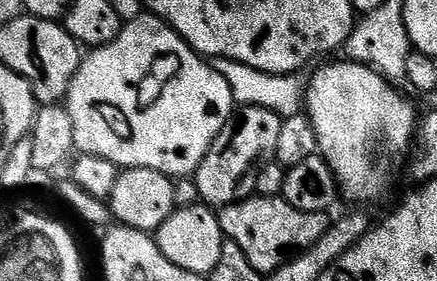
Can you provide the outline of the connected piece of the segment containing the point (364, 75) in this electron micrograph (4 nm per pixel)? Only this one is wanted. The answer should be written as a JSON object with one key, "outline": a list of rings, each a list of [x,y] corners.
{"outline":[[[354,62],[345,64],[327,64],[311,82],[306,85],[305,115],[313,122],[313,130],[317,130],[319,155],[323,157],[333,170],[335,181],[339,183],[342,199],[347,200],[379,200],[386,190],[381,169],[373,168],[371,159],[399,160],[408,155],[407,146],[403,142],[387,140],[387,116],[403,116],[407,112],[407,100],[399,93],[400,89],[387,80],[381,73]]]}

